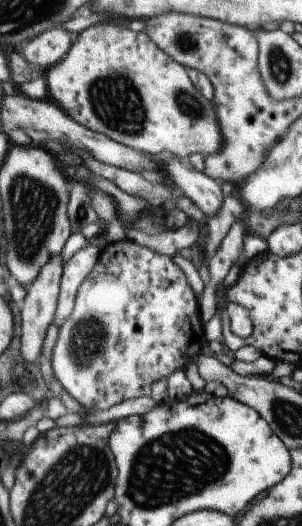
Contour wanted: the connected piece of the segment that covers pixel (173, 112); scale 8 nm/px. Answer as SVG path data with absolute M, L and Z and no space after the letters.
M110 22L90 25L73 34L70 48L60 62L40 73L44 76L47 98L64 114L84 128L139 153L186 158L194 152L214 154L223 143L212 102L194 89L184 67L162 52L143 31L132 31Z

